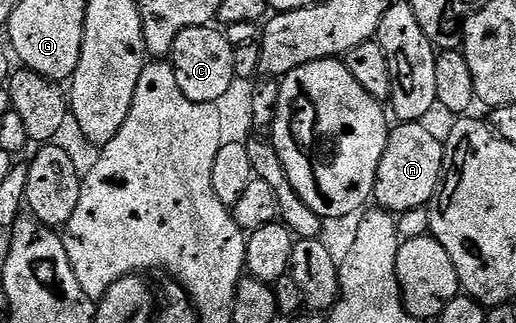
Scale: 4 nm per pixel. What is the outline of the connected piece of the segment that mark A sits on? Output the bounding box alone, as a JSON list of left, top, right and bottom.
[374,122,444,214]

